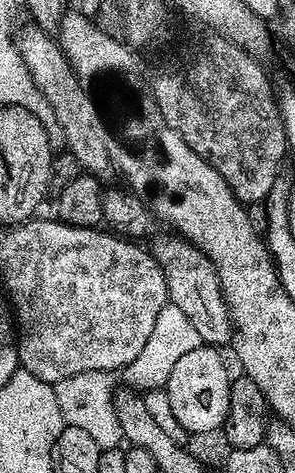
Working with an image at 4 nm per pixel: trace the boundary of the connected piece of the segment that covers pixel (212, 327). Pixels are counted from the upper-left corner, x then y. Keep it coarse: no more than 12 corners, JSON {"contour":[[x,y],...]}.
{"contour":[[175,234],[152,246],[168,300],[203,344],[221,348],[234,322],[216,265]]}

